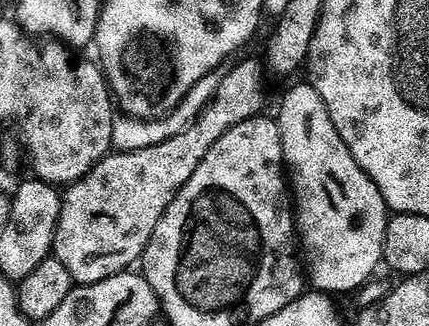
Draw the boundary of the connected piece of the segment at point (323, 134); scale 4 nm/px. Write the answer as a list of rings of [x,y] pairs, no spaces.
[[[304,81],[283,99],[279,107],[277,122],[283,141],[283,161],[289,172],[289,187],[293,192],[293,210],[297,220],[297,231],[301,236],[301,247],[305,252],[305,271],[316,292],[355,291],[366,288],[369,277],[384,262],[383,242],[387,236],[389,208],[379,187],[353,157],[345,145],[341,133],[337,133],[329,109],[317,89]]]

